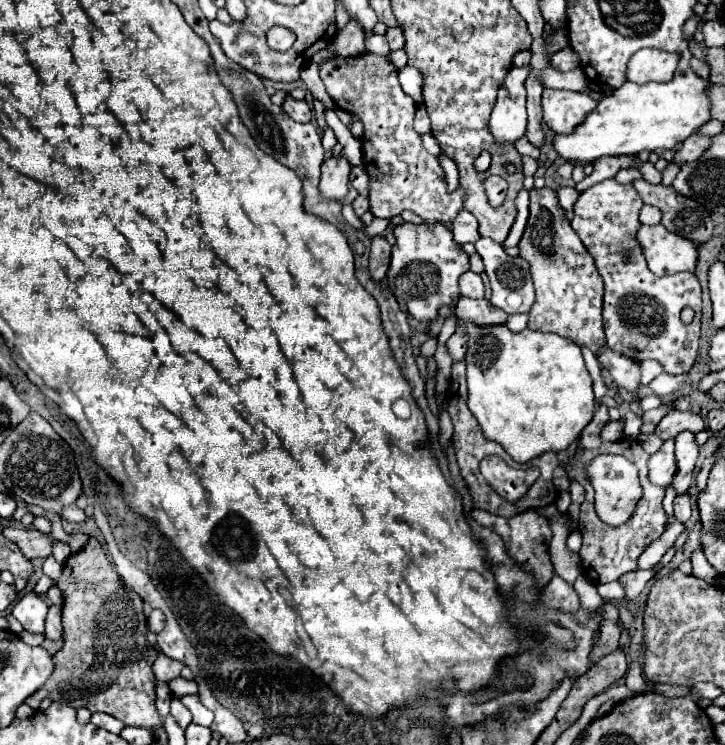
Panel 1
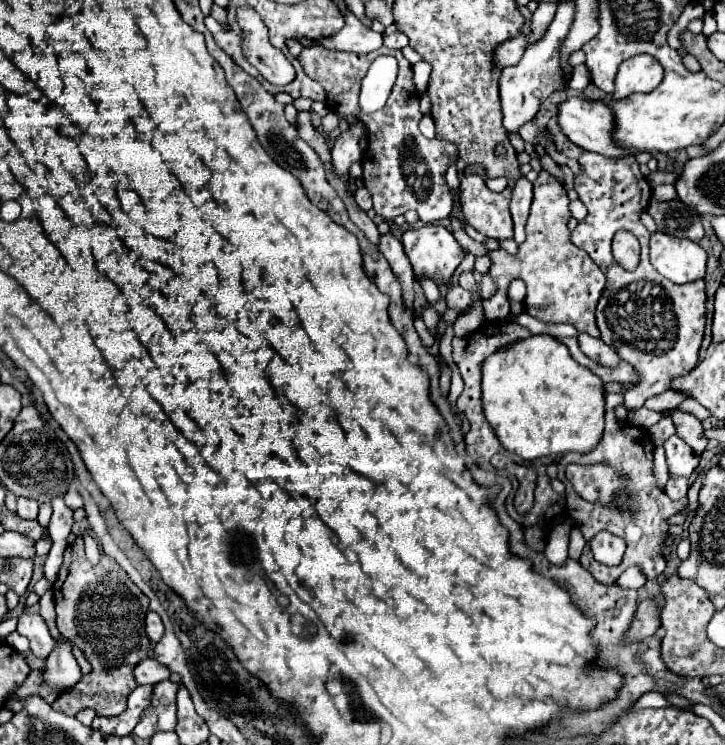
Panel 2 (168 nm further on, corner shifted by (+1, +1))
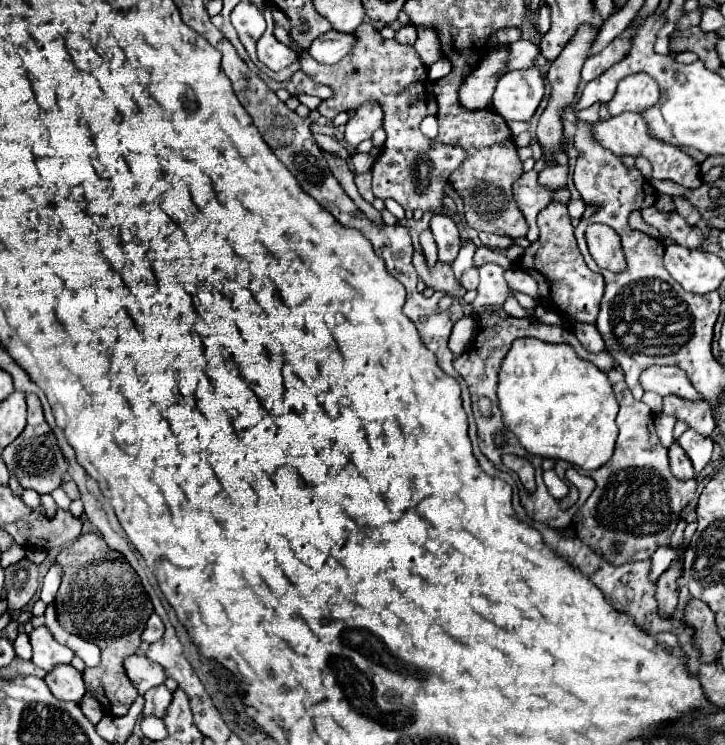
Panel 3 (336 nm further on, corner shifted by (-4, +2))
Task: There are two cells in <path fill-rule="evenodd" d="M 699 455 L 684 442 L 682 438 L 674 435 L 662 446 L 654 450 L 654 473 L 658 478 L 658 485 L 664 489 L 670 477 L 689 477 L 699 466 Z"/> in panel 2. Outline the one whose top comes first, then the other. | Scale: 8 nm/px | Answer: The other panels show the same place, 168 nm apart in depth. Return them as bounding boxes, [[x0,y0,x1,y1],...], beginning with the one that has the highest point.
[[662,436,699,477],[654,446,670,489]]

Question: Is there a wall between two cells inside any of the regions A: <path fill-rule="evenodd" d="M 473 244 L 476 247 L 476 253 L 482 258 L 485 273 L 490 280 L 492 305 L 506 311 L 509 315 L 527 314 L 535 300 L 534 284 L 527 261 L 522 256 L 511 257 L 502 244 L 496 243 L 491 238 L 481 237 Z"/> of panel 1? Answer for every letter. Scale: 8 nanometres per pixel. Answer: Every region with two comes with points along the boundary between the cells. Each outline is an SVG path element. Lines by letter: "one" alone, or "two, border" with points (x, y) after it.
A: one

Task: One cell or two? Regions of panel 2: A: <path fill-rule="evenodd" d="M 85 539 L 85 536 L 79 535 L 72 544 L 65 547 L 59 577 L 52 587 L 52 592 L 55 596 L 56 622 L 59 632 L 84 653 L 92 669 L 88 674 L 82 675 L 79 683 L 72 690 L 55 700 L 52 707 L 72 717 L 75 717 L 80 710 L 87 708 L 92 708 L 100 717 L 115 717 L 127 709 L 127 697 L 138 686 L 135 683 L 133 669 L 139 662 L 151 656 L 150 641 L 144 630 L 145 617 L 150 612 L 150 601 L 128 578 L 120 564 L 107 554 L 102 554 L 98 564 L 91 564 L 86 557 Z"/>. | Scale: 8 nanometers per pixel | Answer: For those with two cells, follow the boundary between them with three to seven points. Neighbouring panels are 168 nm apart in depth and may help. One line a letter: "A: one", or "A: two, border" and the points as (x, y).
A: one

